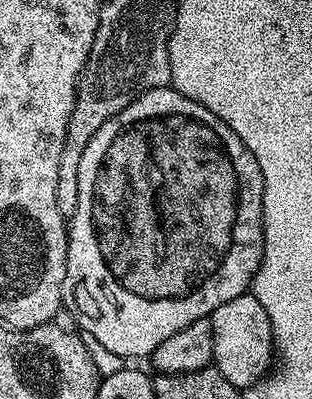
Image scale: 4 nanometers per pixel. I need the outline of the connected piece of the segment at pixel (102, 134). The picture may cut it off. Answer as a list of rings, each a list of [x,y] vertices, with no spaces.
[[[155,88],[143,92],[136,100],[131,100],[114,118],[110,118],[86,142],[86,150],[82,150],[82,162],[78,162],[78,206],[76,213],[71,216],[68,224],[68,253],[66,254],[66,278],[64,279],[65,309],[72,308],[76,320],[83,331],[98,340],[107,350],[123,358],[130,356],[151,357],[153,350],[162,346],[170,334],[178,334],[186,330],[192,322],[207,320],[222,302],[230,302],[230,298],[245,295],[252,287],[256,271],[260,269],[264,253],[264,215],[262,214],[262,170],[246,150],[246,146],[234,134],[234,130],[224,128],[220,119],[206,106],[186,98],[175,88]]]

